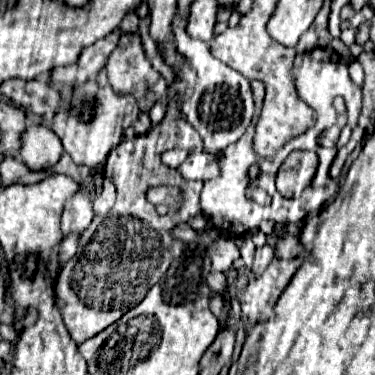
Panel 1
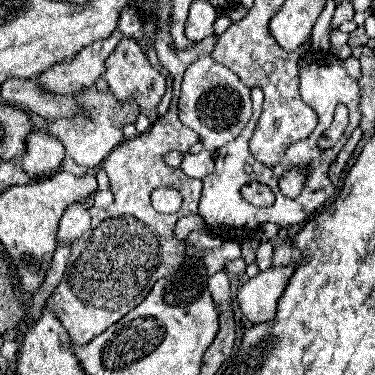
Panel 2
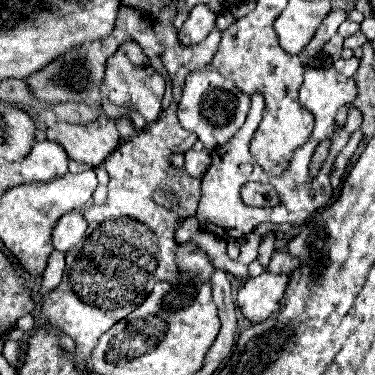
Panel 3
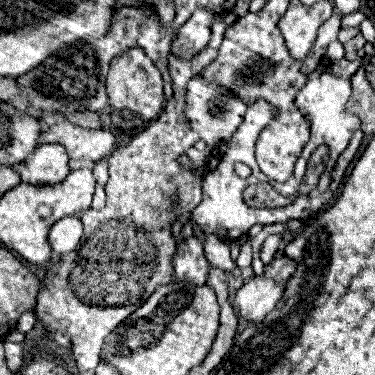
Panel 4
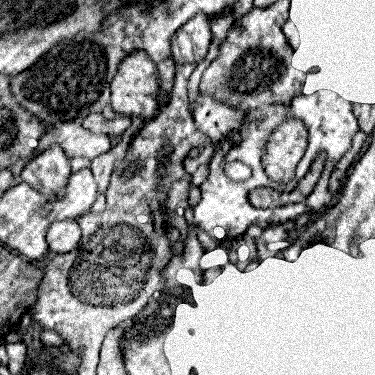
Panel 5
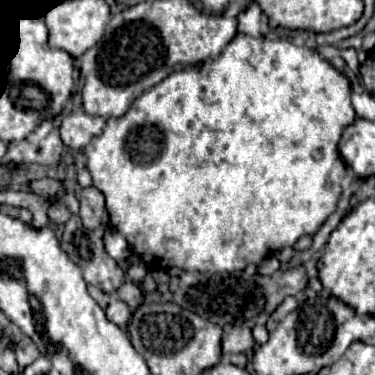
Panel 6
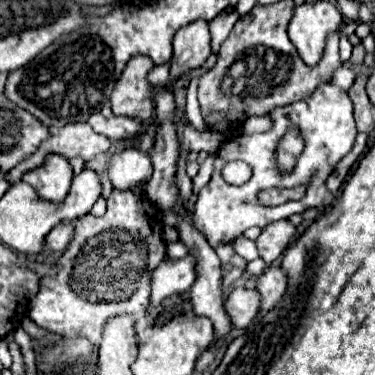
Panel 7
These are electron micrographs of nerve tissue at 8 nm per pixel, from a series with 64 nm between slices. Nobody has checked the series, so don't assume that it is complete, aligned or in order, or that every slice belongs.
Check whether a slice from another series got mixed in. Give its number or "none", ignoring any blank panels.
6

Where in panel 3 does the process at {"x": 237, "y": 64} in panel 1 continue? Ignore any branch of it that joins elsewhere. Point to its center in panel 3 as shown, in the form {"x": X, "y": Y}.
{"x": 250, "y": 54}

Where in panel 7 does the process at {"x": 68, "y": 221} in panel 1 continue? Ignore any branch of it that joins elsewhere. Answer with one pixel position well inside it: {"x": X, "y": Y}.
{"x": 60, "y": 236}

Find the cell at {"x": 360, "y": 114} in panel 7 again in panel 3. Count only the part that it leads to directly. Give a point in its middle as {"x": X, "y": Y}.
{"x": 373, "y": 88}

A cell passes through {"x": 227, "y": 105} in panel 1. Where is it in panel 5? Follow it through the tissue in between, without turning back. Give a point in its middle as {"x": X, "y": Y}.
{"x": 217, "y": 120}

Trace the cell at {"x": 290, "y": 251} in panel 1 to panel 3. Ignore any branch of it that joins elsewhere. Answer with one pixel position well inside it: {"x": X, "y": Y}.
{"x": 281, "y": 262}

